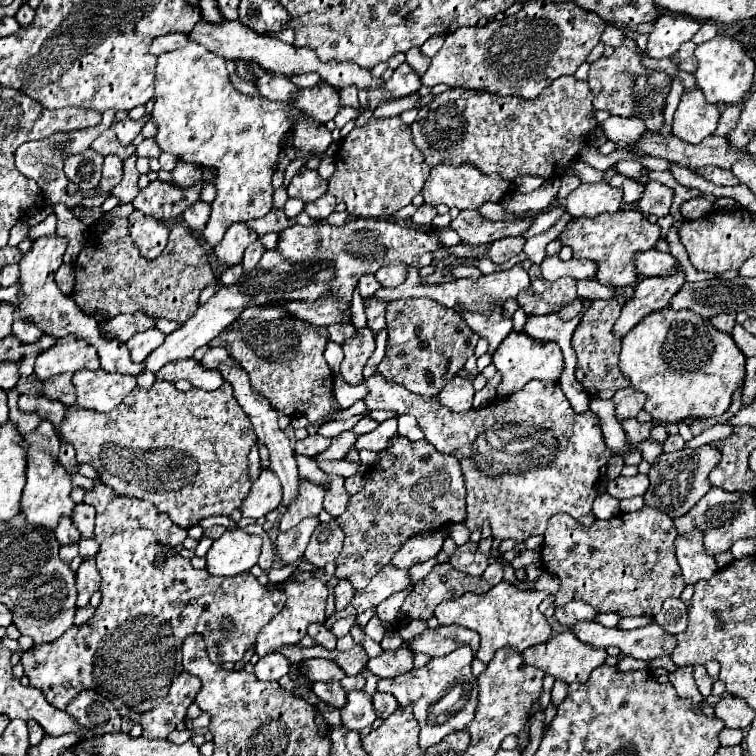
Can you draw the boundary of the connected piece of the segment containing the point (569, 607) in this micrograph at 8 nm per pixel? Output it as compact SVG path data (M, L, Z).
M568 602L566 606L556 608L556 618L566 630L572 630L572 626L578 622L594 622L596 616L598 612L594 612L594 608L590 608L586 602Z

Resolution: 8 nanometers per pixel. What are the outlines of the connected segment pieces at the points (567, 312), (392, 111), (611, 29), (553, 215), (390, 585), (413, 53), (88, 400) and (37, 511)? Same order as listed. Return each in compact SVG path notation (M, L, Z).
M576 298L574 302L564 304L556 314L558 314L562 320L570 320L570 318L576 318L576 316L582 312L582 306L584 306L584 300L582 300L582 298Z
M412 94L412 96L406 96L406 98L396 98L396 100L386 100L378 106L378 110L374 110L374 118L390 118L390 116L398 116L402 114L404 110L410 110L410 108L416 108L416 102L418 102L418 94Z
M606 24L606 28L604 28L600 40L602 40L604 44L616 48L616 46L622 44L622 38L626 38L626 36L624 36L624 32L622 32L620 28L616 28L614 24Z
M554 206L554 208L548 208L548 210L544 210L544 212L536 214L534 224L530 226L530 230L528 230L524 236L526 236L526 238L530 238L530 236L536 236L536 234L540 234L540 232L548 230L548 228L558 220L558 216L560 216L562 212L564 212L564 206Z
M388 564L384 566L364 590L358 590L350 602L350 606L342 612L336 612L336 618L344 618L348 614L360 614L366 608L378 606L382 600L386 600L390 594L400 592L408 588L412 582L408 578L408 570L398 570L396 566Z
M410 48L410 50L406 52L406 62L410 64L410 68L414 68L414 72L416 72L418 76L422 76L422 74L426 72L426 68L430 66L430 58L424 56L424 54L420 52L420 48Z
M82 370L74 374L74 386L78 394L74 406L98 412L110 412L122 402L122 398L126 398L136 388L136 380L130 374Z
M50 420L40 422L38 430L32 432L32 434L26 434L24 438L28 440L30 450L28 450L26 486L24 486L24 492L22 492L22 512L24 512L28 524L54 530L58 526L58 520L62 516L72 516L74 508L76 508L76 504L70 498L70 490L72 490L70 476L64 472L62 466L56 464L60 438L58 438L56 428Z

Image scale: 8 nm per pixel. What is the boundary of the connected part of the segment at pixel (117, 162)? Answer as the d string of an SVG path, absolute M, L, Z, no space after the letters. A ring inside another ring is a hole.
M106 156L104 158L104 168L102 168L102 180L100 180L100 184L108 186L108 188L114 188L122 180L122 176L124 176L122 164L124 162L118 156Z

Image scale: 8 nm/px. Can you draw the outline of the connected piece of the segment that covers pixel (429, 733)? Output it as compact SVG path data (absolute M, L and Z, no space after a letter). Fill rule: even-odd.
M460 646L444 658L432 658L422 668L410 670L396 678L382 678L378 682L378 690L394 694L400 708L412 706L414 718L420 724L418 744L422 750L428 750L430 746L442 742L450 732L462 730L474 718L478 684L476 676L470 672L472 658L472 650L468 646Z

